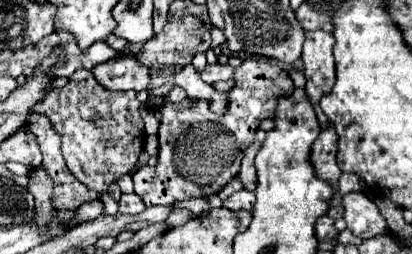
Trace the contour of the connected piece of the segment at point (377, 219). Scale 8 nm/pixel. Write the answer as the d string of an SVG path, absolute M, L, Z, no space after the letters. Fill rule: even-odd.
M350 192L342 196L344 220L348 230L358 238L374 238L388 234L388 224L378 206L362 192Z

